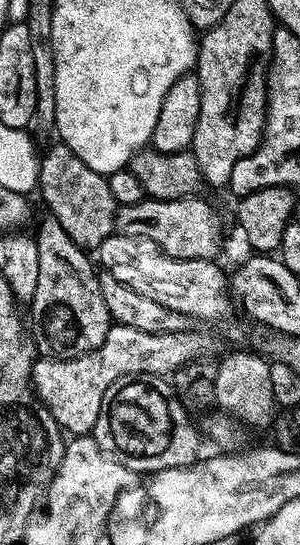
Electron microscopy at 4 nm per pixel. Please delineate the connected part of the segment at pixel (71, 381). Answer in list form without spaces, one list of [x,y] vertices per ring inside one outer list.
[[[111,325],[100,348],[90,350],[78,358],[35,361],[33,377],[36,379],[36,393],[49,405],[52,416],[64,431],[74,436],[89,435],[102,414],[104,396],[119,382],[136,378],[139,374],[170,376],[185,368],[188,363],[203,357],[207,353],[206,338],[195,332],[186,330],[172,334],[153,334],[140,332],[140,328]]]

